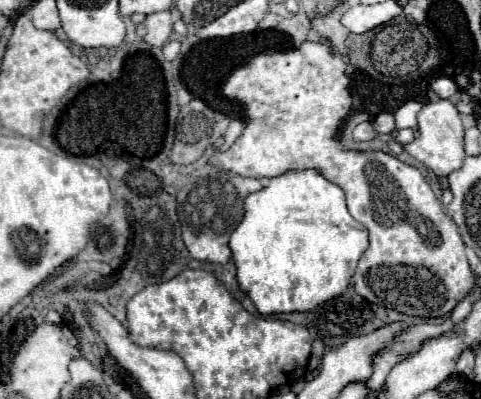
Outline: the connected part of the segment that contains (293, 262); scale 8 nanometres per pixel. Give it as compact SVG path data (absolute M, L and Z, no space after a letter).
M292 168L280 176L270 178L262 190L246 196L244 218L230 234L228 246L236 264L240 290L246 292L246 296L254 302L256 310L262 316L270 316L308 312L336 296L342 296L348 290L360 256L368 248L368 232L350 216L344 200L344 190L338 184L330 182L320 168Z

